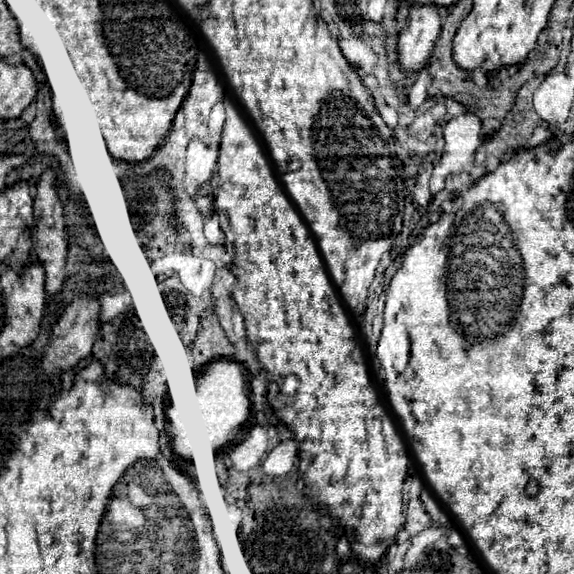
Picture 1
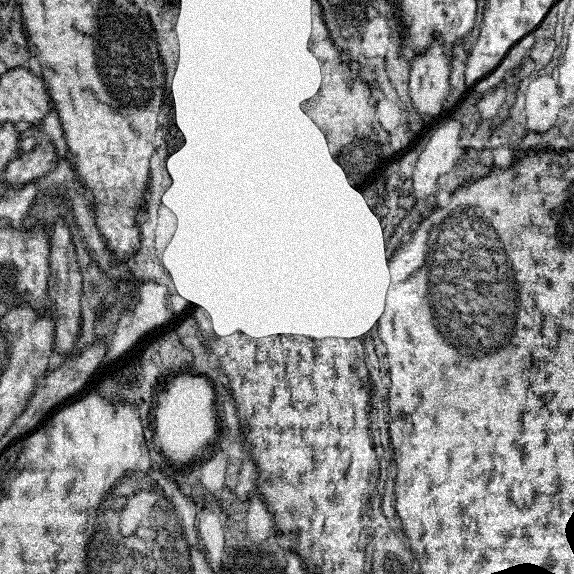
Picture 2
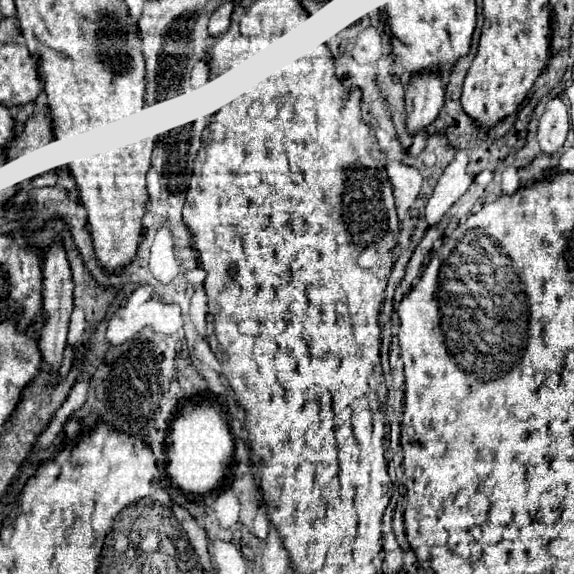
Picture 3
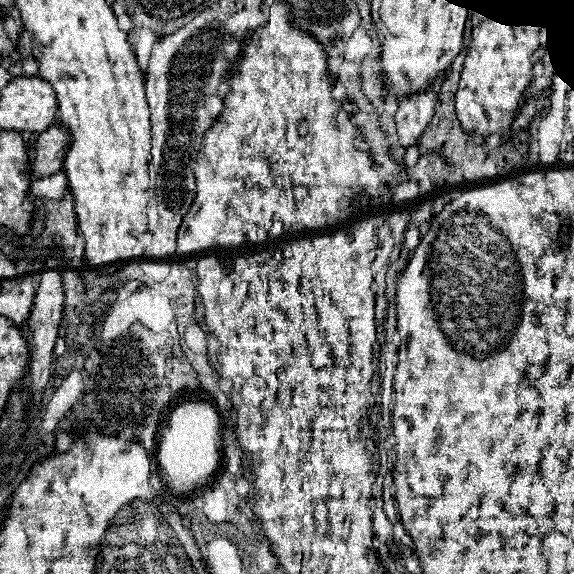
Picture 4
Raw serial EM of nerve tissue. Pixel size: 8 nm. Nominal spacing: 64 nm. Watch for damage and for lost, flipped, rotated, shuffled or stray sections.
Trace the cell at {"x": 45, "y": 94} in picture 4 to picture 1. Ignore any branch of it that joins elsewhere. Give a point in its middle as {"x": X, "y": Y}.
{"x": 9, "y": 90}

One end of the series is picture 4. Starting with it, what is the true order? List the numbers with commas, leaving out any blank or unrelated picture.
4, 3, 2, 1

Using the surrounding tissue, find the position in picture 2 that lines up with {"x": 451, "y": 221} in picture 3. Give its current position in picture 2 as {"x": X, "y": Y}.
{"x": 438, "y": 205}

